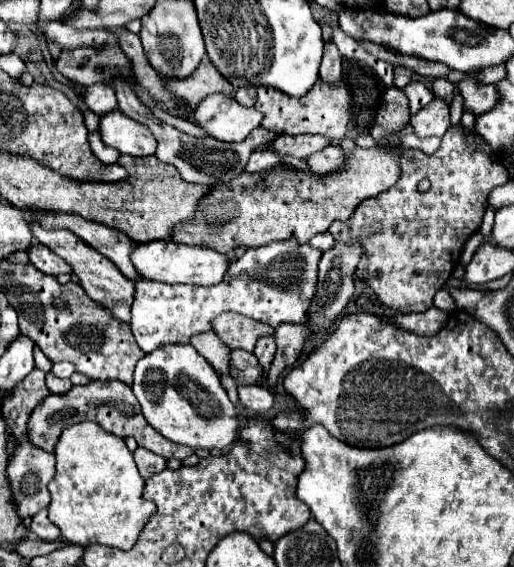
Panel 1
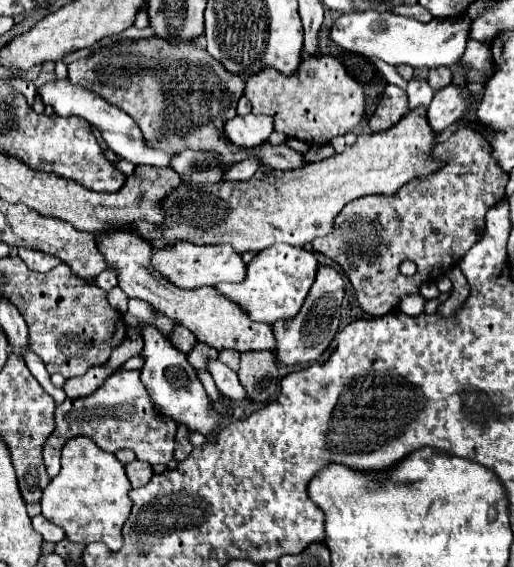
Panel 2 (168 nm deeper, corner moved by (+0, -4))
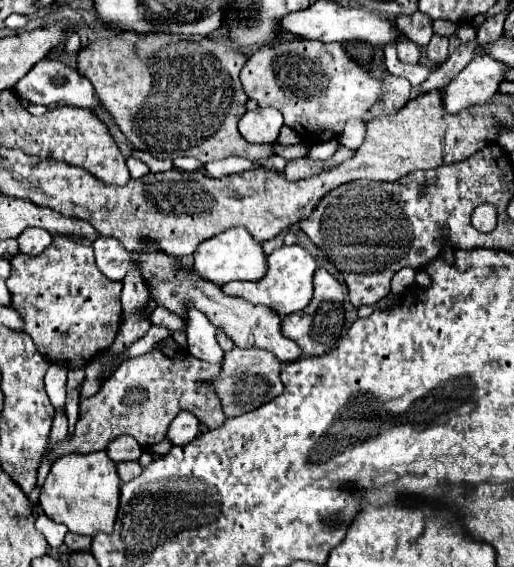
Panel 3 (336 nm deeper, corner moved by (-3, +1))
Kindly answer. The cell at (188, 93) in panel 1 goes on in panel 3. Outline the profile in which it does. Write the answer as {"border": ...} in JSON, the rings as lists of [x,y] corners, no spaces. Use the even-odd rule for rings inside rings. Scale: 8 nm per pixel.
{"border":[[[118,32],[110,38],[94,40],[82,48],[78,52],[78,72],[82,72],[82,76],[94,84],[96,96],[114,116],[118,128],[136,150],[144,150],[156,158],[168,160],[192,156],[202,164],[228,156],[242,156],[256,164],[258,160],[268,160],[274,156],[274,144],[250,144],[236,128],[238,120],[246,112],[246,94],[240,84],[240,70],[246,60],[248,58],[242,52],[208,38],[164,32]]]}

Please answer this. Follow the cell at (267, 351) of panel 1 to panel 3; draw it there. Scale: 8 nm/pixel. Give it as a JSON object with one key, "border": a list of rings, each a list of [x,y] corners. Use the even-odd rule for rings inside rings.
{"border":[[[234,348],[226,352],[222,362],[222,374],[214,382],[214,388],[222,400],[224,412],[228,418],[246,414],[256,410],[258,406],[270,402],[278,394],[282,394],[282,380],[280,380],[282,364],[280,360],[268,352],[268,350],[256,350],[256,348]]]}

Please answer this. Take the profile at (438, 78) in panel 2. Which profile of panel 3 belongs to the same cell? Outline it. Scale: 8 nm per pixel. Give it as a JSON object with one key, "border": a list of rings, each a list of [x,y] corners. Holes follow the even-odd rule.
{"border":[[[432,36],[432,40],[430,40],[430,44],[426,46],[426,54],[428,54],[428,58],[436,64],[436,66],[440,66],[442,62],[446,62],[448,60],[448,38],[442,38],[442,36]]]}

